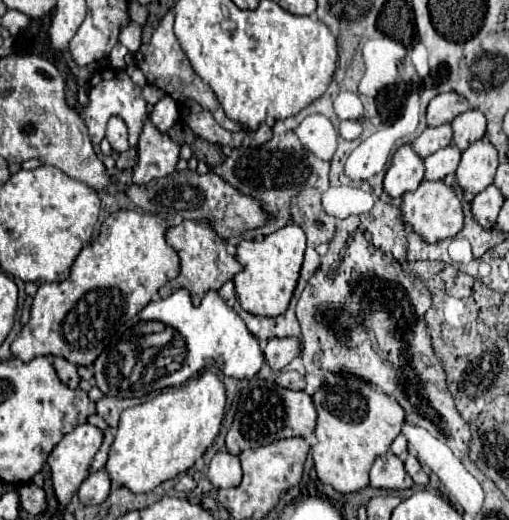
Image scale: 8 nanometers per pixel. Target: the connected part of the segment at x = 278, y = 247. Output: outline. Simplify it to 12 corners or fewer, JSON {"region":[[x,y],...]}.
{"region":[[304,230],[242,240],[234,276],[242,308],[286,312],[300,278]]}

